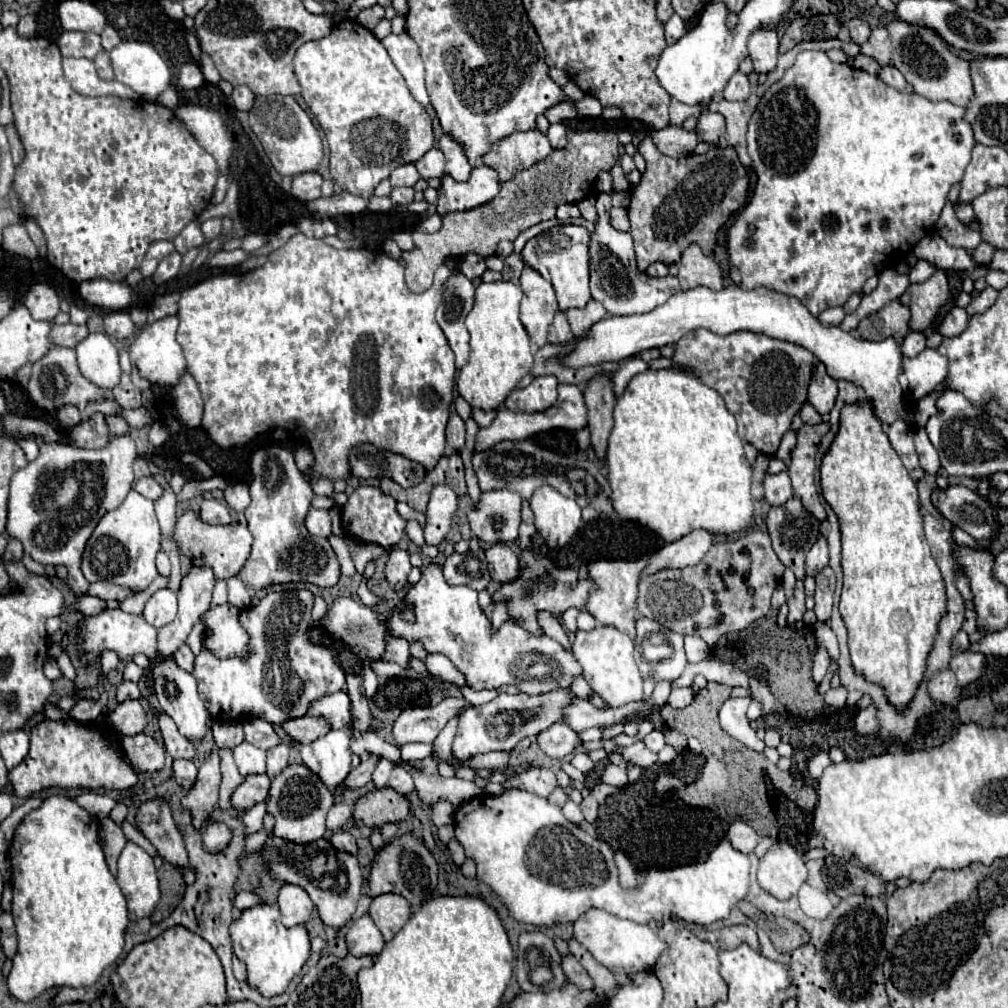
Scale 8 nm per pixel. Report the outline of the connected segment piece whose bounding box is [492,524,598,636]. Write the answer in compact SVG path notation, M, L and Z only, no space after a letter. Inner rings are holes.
M522 524L520 526L520 540L518 546L522 548L520 552L520 574L516 580L500 584L500 588L492 594L492 604L506 604L510 622L516 622L518 626L526 628L526 632L534 632L534 636L544 636L540 624L538 624L538 614L540 612L550 612L554 618L562 618L562 614L568 608L578 608L584 610L586 600L590 598L590 592L598 588L594 580L590 580L588 572L578 572L572 566L558 566L550 556L540 554L538 550L532 548L532 538L536 534L536 528L532 524Z

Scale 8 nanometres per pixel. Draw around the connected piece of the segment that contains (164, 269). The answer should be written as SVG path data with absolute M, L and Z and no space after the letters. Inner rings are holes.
M172 252L170 256L166 256L166 258L158 264L158 270L154 272L152 280L154 280L156 284L162 284L162 282L172 280L172 278L178 274L180 264L182 264L182 256L180 256L178 252Z

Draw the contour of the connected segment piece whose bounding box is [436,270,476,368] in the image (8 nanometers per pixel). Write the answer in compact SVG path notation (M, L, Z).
M454 270L454 274L444 284L442 302L436 310L436 322L456 354L456 368L462 368L470 354L470 334L464 320L474 306L474 292L476 286L472 280L466 278L460 270Z

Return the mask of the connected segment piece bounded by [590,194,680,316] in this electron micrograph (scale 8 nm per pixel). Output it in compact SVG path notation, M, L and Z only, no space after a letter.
M600 194L598 202L598 224L590 236L590 294L594 300L602 302L602 306L614 316L628 314L646 314L654 308L662 306L674 292L680 290L678 280L672 276L666 278L650 278L648 274L636 268L634 244L628 232L618 232L608 222L608 210L612 208L612 196Z

